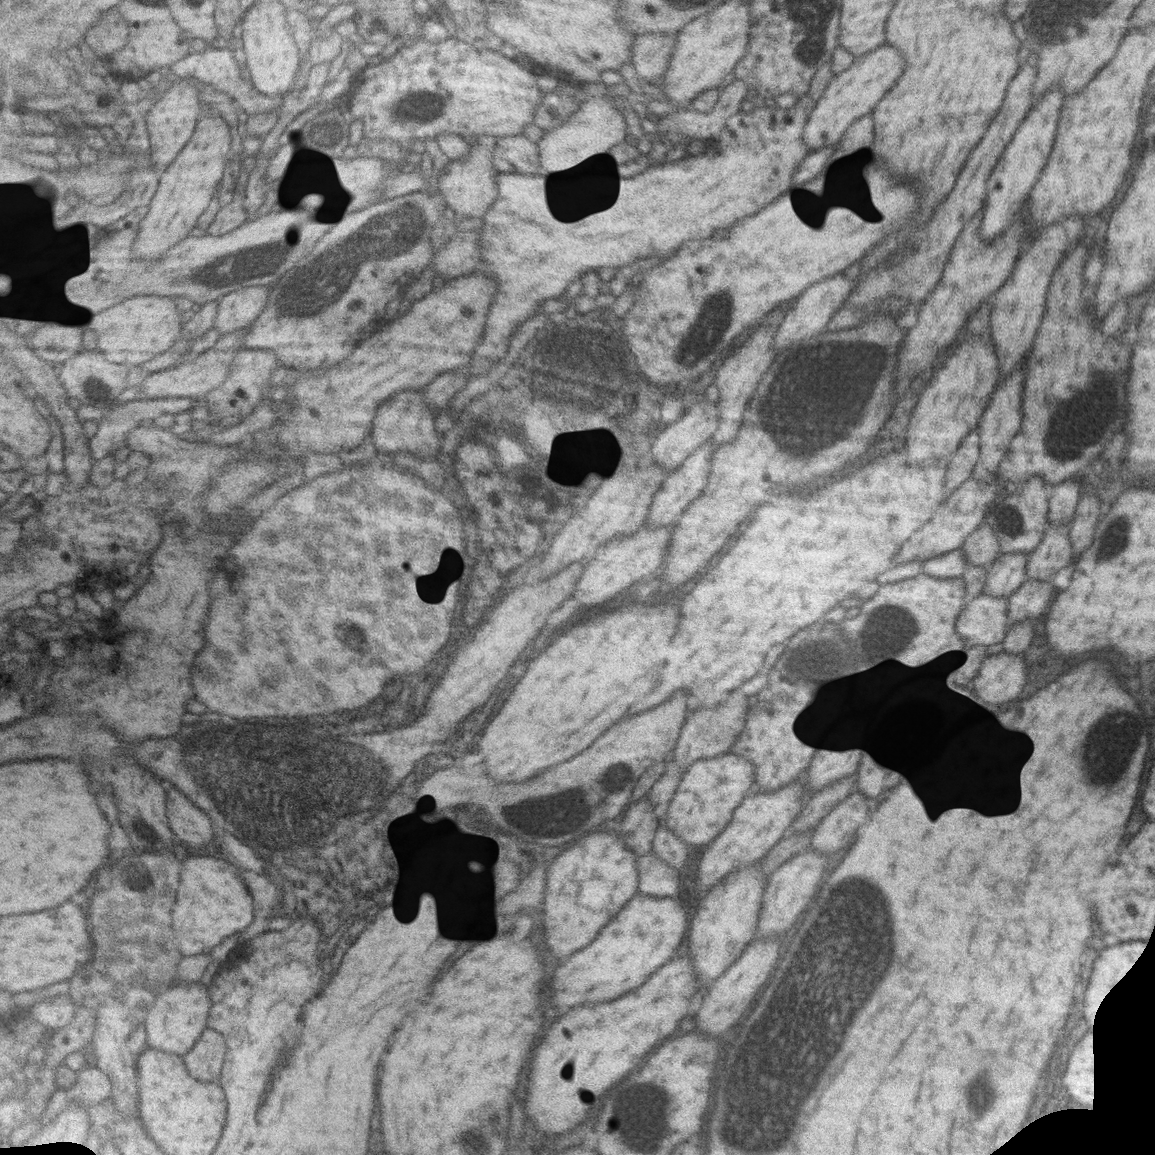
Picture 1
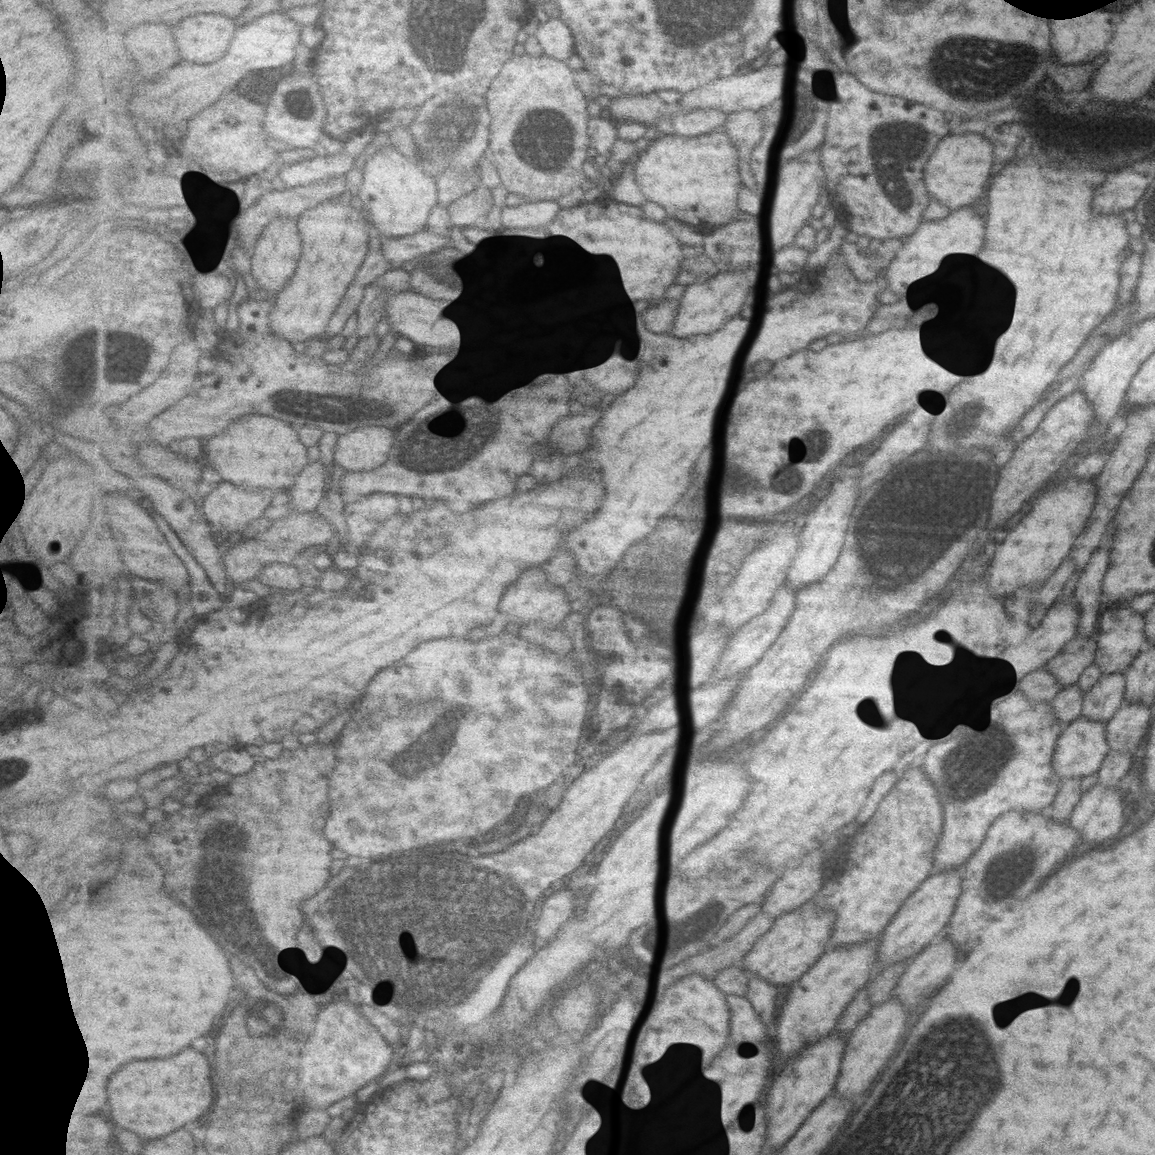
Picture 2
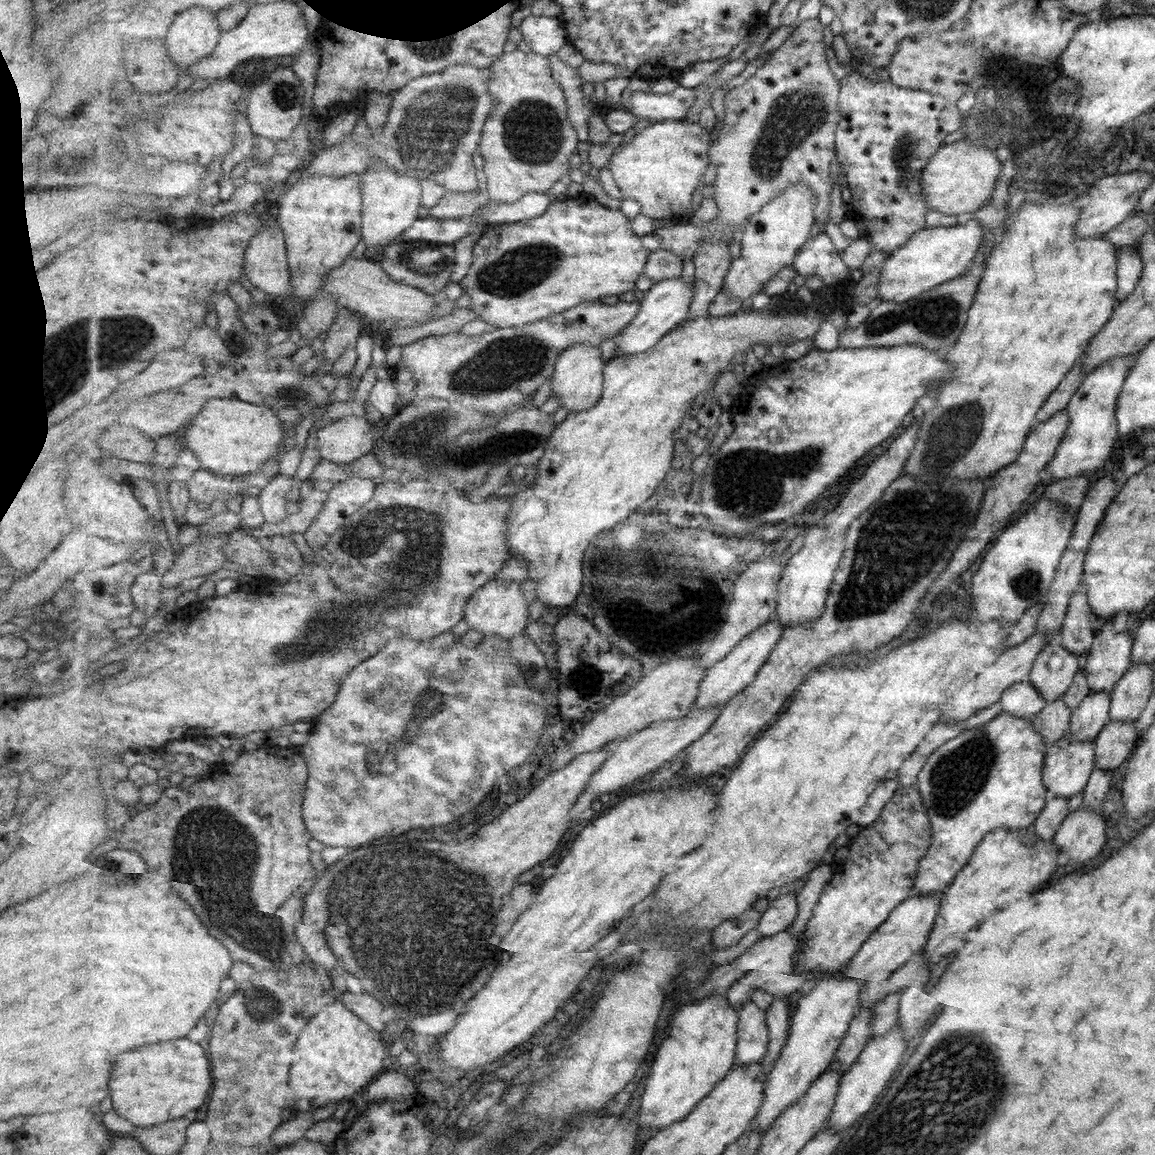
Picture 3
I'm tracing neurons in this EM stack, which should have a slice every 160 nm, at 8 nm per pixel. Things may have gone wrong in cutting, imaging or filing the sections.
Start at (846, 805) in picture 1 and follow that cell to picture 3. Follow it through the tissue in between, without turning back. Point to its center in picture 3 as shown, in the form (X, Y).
(919, 1001)

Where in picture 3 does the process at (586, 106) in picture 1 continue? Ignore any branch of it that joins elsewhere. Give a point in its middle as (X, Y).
(668, 305)

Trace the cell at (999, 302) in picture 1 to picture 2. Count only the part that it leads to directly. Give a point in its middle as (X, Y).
(1131, 452)

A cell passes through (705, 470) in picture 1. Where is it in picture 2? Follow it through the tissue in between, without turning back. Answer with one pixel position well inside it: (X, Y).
(749, 646)

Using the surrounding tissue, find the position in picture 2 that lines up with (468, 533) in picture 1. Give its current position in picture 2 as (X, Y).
(604, 672)

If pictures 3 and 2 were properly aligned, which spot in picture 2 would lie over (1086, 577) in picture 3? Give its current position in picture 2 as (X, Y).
(1087, 576)

